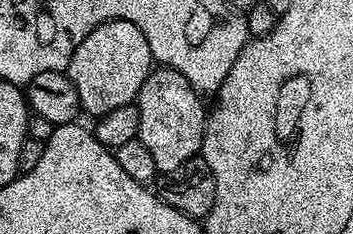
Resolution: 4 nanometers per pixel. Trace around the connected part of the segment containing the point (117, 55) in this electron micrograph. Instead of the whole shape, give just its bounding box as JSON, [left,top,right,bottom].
[68,19,154,116]

